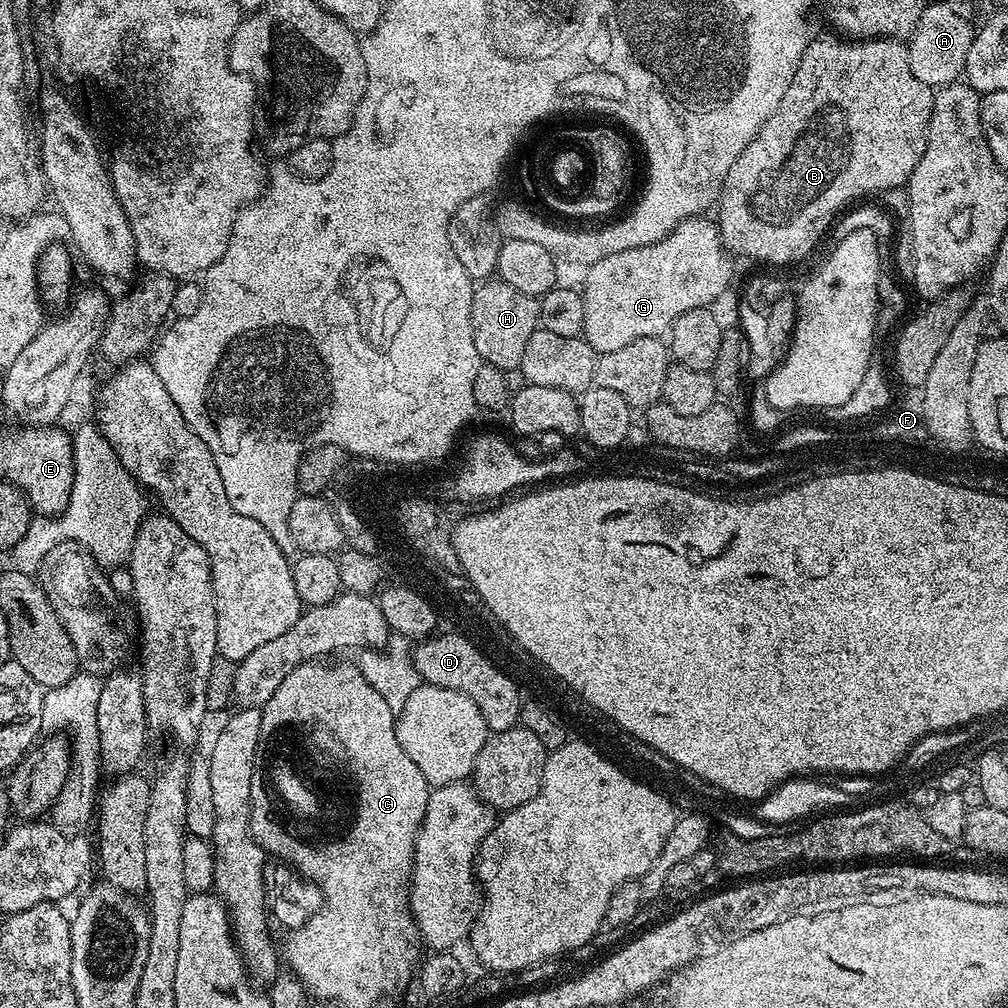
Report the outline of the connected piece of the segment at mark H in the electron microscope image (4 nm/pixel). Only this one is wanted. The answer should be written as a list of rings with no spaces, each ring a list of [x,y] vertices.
[[[492,278],[473,291],[470,318],[474,346],[481,361],[493,364],[495,368],[518,368],[522,353],[526,350],[526,342],[530,342],[530,334],[540,327],[540,302],[537,297],[522,294],[522,290],[514,290],[514,286],[505,284],[499,278]]]

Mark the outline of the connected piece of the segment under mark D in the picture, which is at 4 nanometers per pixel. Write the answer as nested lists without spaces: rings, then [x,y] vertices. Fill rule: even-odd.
[[[436,634],[417,643],[414,648],[414,663],[421,681],[442,686],[466,694],[482,710],[482,718],[488,723],[489,733],[517,727],[516,692],[503,667],[497,666],[477,645],[467,639],[452,639],[445,634]]]

